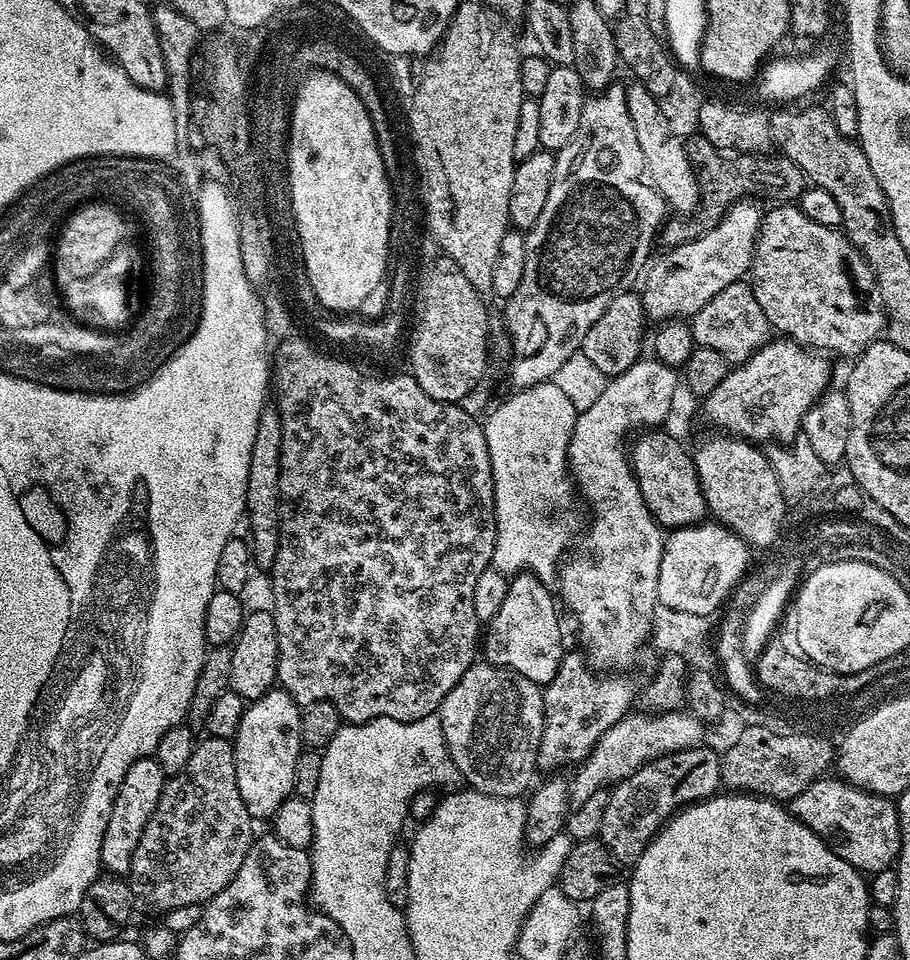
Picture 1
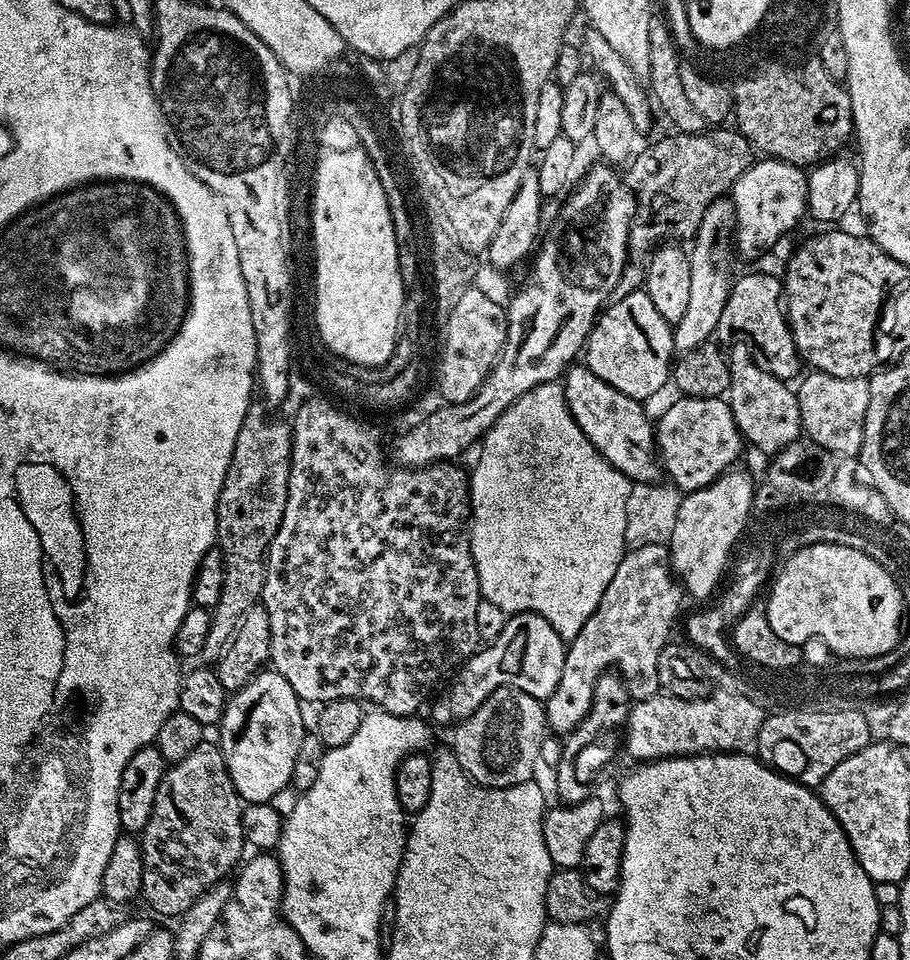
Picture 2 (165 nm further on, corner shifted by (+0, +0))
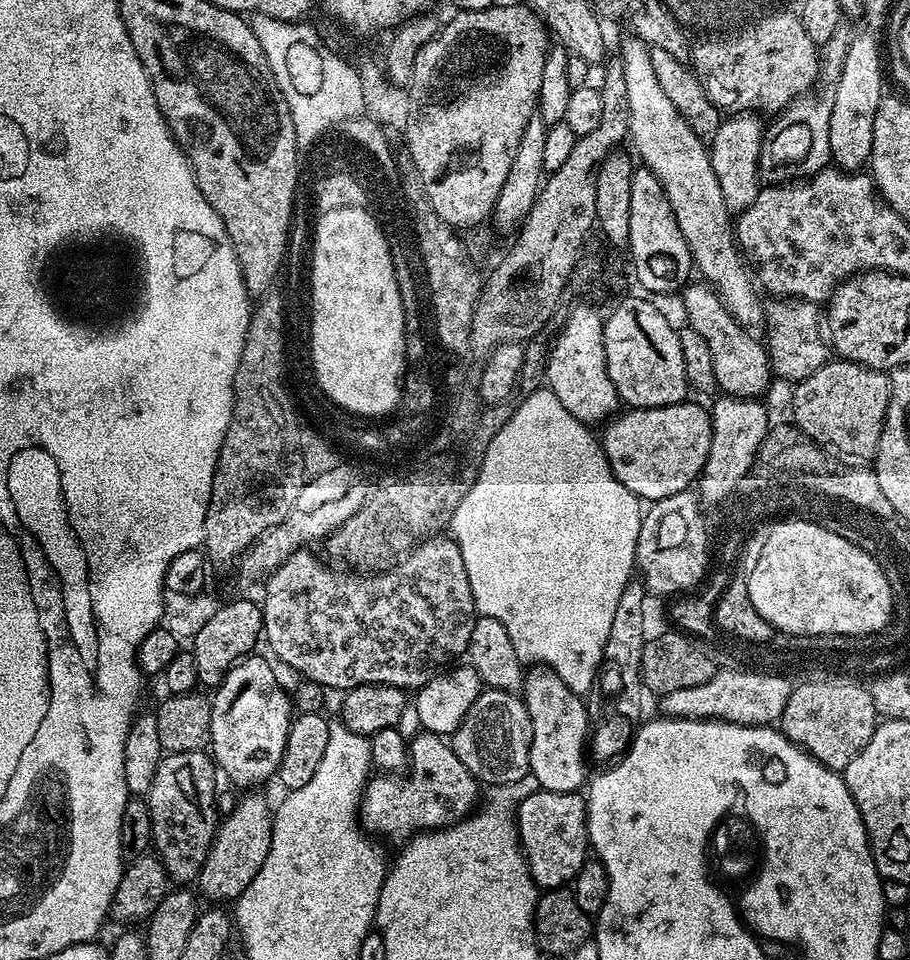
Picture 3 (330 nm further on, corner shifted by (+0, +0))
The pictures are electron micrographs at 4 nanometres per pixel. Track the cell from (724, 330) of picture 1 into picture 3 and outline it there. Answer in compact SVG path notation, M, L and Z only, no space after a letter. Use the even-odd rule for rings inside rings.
M776 298L773 304L764 304L762 308L763 343L766 345L768 359L772 371L777 377L791 382L799 382L810 378L814 370L818 370L830 359L830 345L822 331L821 321L816 320L815 303L795 298Z

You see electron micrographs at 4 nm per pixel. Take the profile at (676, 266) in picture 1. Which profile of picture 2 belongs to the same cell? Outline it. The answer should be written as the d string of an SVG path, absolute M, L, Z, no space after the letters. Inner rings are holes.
M760 158L745 170L738 182L734 182L730 189L730 199L734 209L735 251L737 248L744 256L756 256L763 248L778 243L800 219L805 219L808 211L808 178L801 165L791 164L785 160Z

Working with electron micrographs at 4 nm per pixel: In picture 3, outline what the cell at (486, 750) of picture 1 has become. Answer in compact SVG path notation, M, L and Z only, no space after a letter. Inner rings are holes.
M484 688L450 736L450 743L462 766L466 766L466 770L470 770L481 785L499 786L518 782L518 778L529 775L532 719L528 707L517 693Z

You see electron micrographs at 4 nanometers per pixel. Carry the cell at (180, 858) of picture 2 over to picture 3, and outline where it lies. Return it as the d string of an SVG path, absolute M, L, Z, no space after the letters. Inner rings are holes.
M170 752L160 757L154 782L147 794L152 819L152 848L159 856L169 881L176 886L188 886L199 877L202 866L216 837L216 776L218 769L209 753Z

